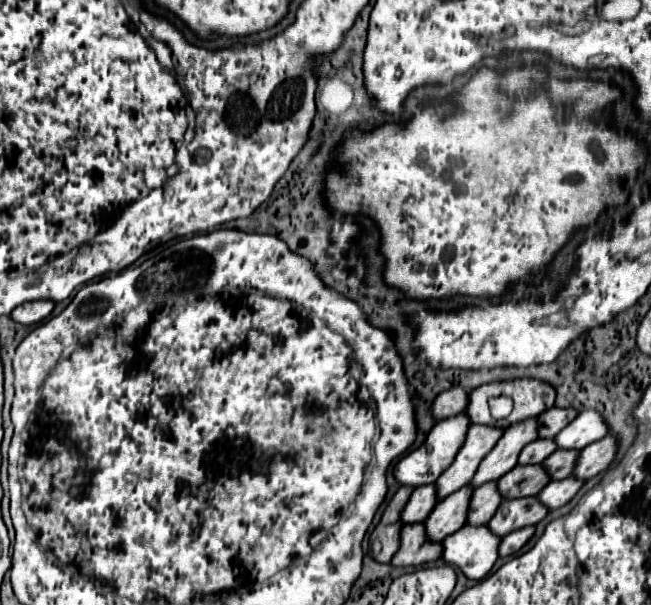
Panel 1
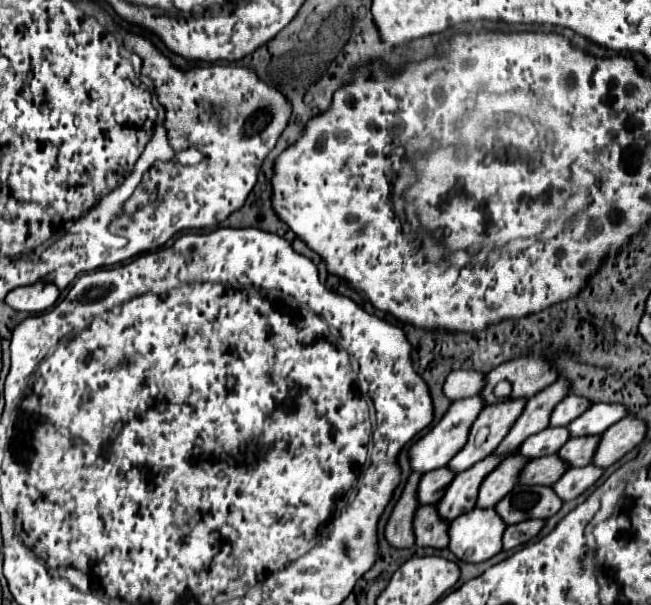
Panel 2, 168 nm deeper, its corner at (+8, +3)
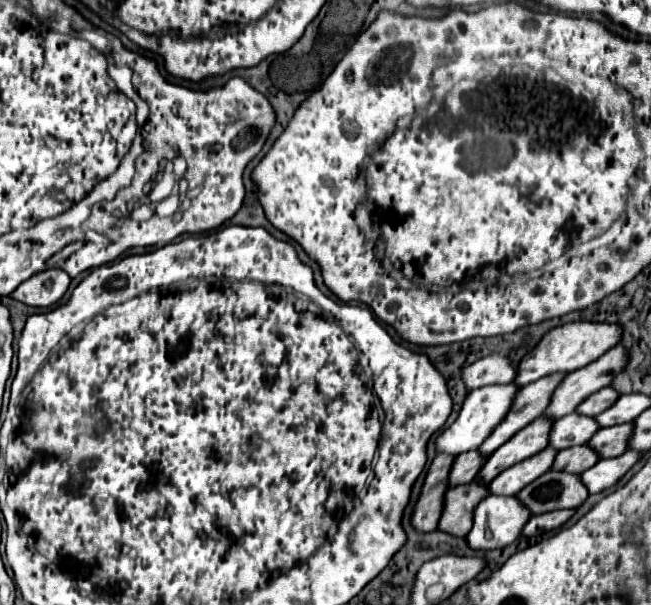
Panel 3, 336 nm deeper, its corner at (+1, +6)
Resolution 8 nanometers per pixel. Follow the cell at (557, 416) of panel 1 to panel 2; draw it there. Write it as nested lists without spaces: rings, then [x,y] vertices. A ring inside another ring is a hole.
[[[568,394],[564,400],[558,402],[558,406],[550,414],[550,426],[568,426],[574,418],[578,418],[590,404],[586,398],[580,398],[576,394]]]

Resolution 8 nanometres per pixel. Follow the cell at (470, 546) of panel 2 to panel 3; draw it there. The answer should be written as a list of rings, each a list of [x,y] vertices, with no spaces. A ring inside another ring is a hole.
[[[491,495],[475,509],[473,529],[467,541],[473,549],[489,551],[513,543],[523,525],[531,519],[531,511],[515,497]]]

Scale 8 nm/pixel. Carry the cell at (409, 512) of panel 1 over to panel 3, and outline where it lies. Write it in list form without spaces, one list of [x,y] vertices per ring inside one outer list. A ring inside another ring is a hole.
[[[467,451],[467,453],[457,455],[457,459],[455,459],[453,467],[451,467],[449,483],[451,485],[469,483],[471,479],[477,477],[477,473],[485,465],[485,461],[487,461],[487,455],[481,455],[479,451]]]

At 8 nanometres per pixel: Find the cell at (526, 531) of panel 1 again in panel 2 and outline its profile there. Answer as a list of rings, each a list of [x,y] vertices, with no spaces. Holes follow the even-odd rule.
[[[526,520],[526,522],[520,522],[520,524],[508,526],[506,532],[504,532],[504,538],[502,538],[504,550],[512,550],[516,546],[526,544],[530,538],[534,538],[540,532],[542,526],[544,526],[542,520]]]

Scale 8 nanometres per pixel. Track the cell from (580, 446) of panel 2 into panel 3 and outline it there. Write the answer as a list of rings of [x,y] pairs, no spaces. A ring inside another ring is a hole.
[[[633,423],[605,427],[593,435],[589,447],[593,447],[599,457],[619,457],[629,449],[629,439],[633,433]]]

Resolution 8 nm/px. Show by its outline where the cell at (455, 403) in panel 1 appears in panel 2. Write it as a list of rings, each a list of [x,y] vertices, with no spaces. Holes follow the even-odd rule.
[[[454,370],[448,374],[444,382],[444,396],[454,402],[460,398],[470,398],[472,394],[480,392],[484,384],[484,376],[474,370]]]

